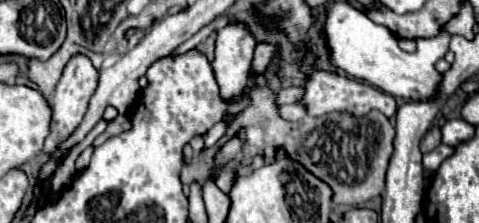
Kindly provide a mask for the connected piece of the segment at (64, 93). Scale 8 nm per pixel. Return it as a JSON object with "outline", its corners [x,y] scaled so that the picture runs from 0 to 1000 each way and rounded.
{"outline":[[[157,242],[136,314],[132,314],[132,341],[115,395],[115,422],[96,435],[100,457],[111,475],[111,565],[106,565],[106,601],[102,619],[94,628],[94,682],[111,682],[119,664],[119,646],[127,628],[136,628],[169,547],[177,493],[182,493],[182,457],[186,439],[194,430],[198,395],[203,395],[203,368],[207,368],[207,314],[194,296],[194,278],[177,251],[177,242]]]}

